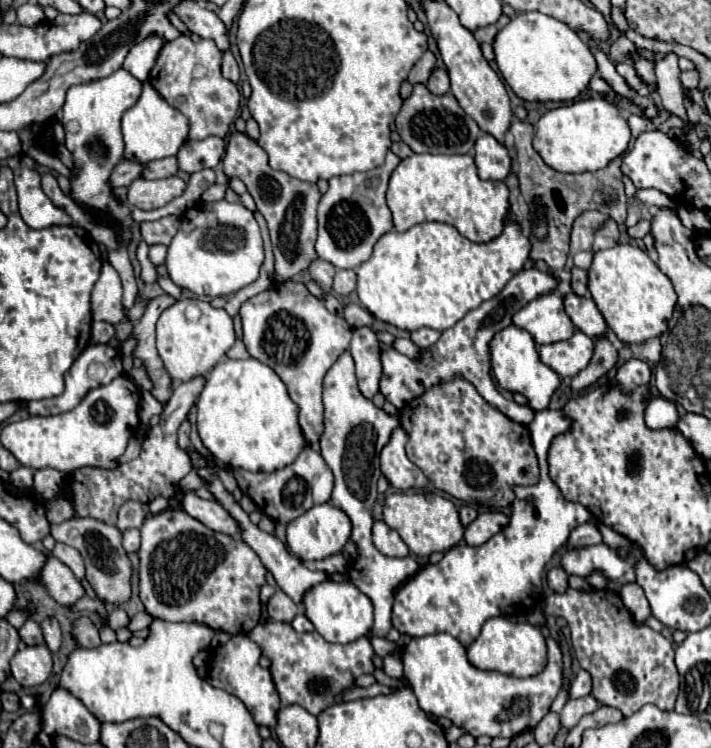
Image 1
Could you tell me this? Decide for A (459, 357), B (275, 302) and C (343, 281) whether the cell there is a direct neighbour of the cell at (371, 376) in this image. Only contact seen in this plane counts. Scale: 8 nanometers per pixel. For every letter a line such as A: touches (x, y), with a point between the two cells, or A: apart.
A: touches (381, 368)
B: touches (350, 339)
C: apart

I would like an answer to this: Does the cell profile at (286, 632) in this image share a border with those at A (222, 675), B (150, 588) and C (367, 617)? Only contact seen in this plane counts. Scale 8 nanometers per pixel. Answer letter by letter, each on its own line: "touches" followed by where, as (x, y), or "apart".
A: touches (275, 687)
B: touches (252, 627)
C: touches (337, 642)

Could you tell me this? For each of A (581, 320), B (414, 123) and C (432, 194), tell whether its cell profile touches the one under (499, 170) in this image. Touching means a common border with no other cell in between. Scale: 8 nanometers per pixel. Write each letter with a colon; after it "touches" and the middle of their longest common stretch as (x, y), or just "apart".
A: apart
B: touches (475, 142)
C: touches (479, 176)

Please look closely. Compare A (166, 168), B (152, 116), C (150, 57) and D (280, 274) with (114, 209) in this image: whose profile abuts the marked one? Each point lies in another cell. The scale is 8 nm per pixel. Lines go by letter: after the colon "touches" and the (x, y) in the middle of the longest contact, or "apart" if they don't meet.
A: apart
B: touches (121, 118)
C: touches (132, 74)
D: apart

